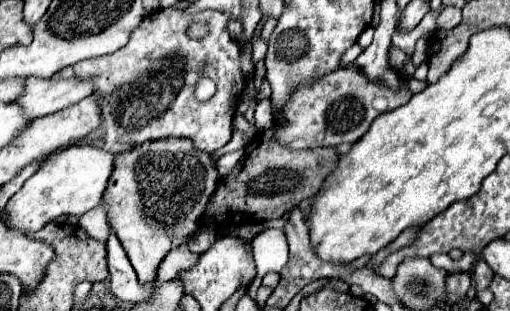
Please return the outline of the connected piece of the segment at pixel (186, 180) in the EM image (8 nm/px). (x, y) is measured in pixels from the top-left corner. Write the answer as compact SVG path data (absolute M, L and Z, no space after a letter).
M156 139L116 155L102 205L140 283L152 283L166 253L190 239L218 179L216 159L210 153L196 151L190 139Z

